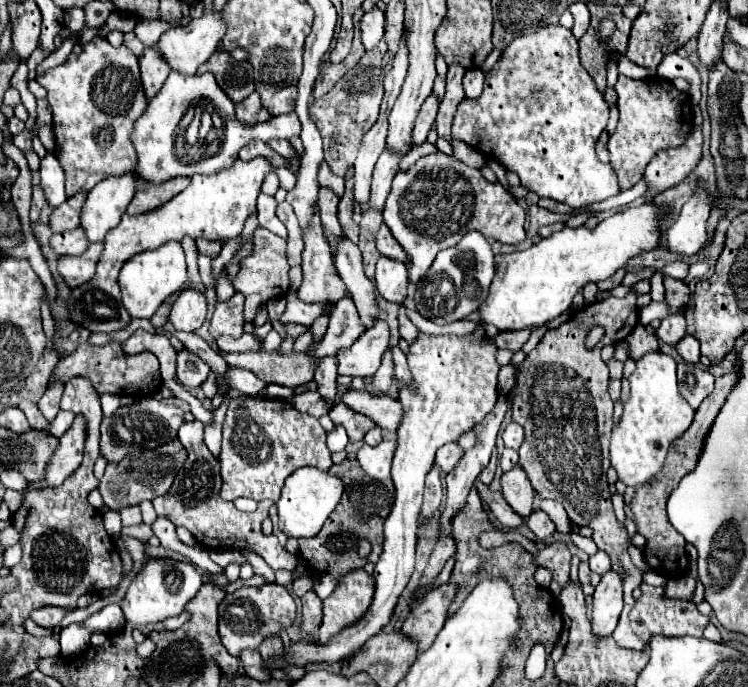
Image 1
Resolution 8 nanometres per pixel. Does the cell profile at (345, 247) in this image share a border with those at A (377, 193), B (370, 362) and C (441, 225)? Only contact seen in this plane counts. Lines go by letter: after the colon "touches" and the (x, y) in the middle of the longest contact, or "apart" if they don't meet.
A: apart
B: touches (372, 325)
C: apart

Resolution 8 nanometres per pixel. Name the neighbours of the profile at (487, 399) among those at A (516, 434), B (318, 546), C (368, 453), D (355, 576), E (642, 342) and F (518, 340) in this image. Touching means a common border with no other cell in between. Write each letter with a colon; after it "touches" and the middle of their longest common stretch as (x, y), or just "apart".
A: apart
B: touches (390, 509)
C: touches (392, 459)
D: touches (357, 620)
E: apart
F: touches (494, 343)

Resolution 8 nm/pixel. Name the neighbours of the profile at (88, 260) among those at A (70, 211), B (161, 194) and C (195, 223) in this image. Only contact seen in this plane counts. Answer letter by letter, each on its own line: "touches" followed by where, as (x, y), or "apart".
A: apart
B: apart
C: touches (95, 268)

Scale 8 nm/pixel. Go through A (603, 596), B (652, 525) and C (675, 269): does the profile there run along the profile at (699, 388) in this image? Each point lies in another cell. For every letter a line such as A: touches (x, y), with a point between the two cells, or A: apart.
A: apart
B: touches (708, 395)
C: apart

